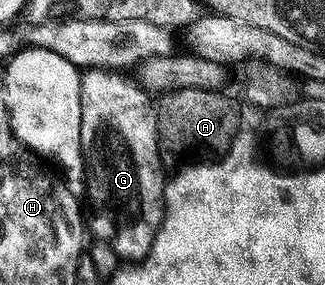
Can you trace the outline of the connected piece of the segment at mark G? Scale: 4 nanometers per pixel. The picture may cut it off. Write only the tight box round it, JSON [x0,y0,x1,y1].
[80,69,167,263]

